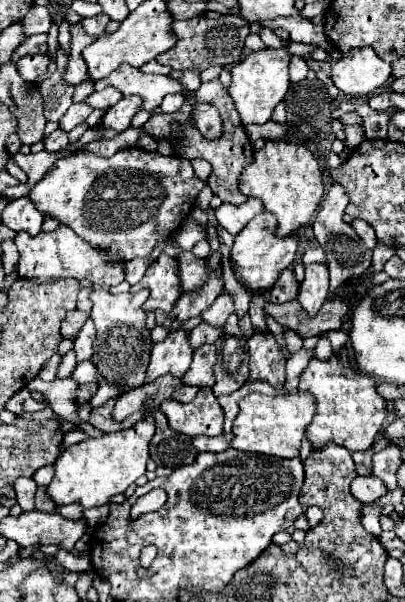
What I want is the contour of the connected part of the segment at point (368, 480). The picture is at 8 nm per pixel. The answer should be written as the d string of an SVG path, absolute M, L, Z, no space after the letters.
M357 476L351 482L351 494L363 504L373 502L373 500L377 500L379 496L383 496L387 492L387 487L381 481L381 478L377 478L377 476Z

